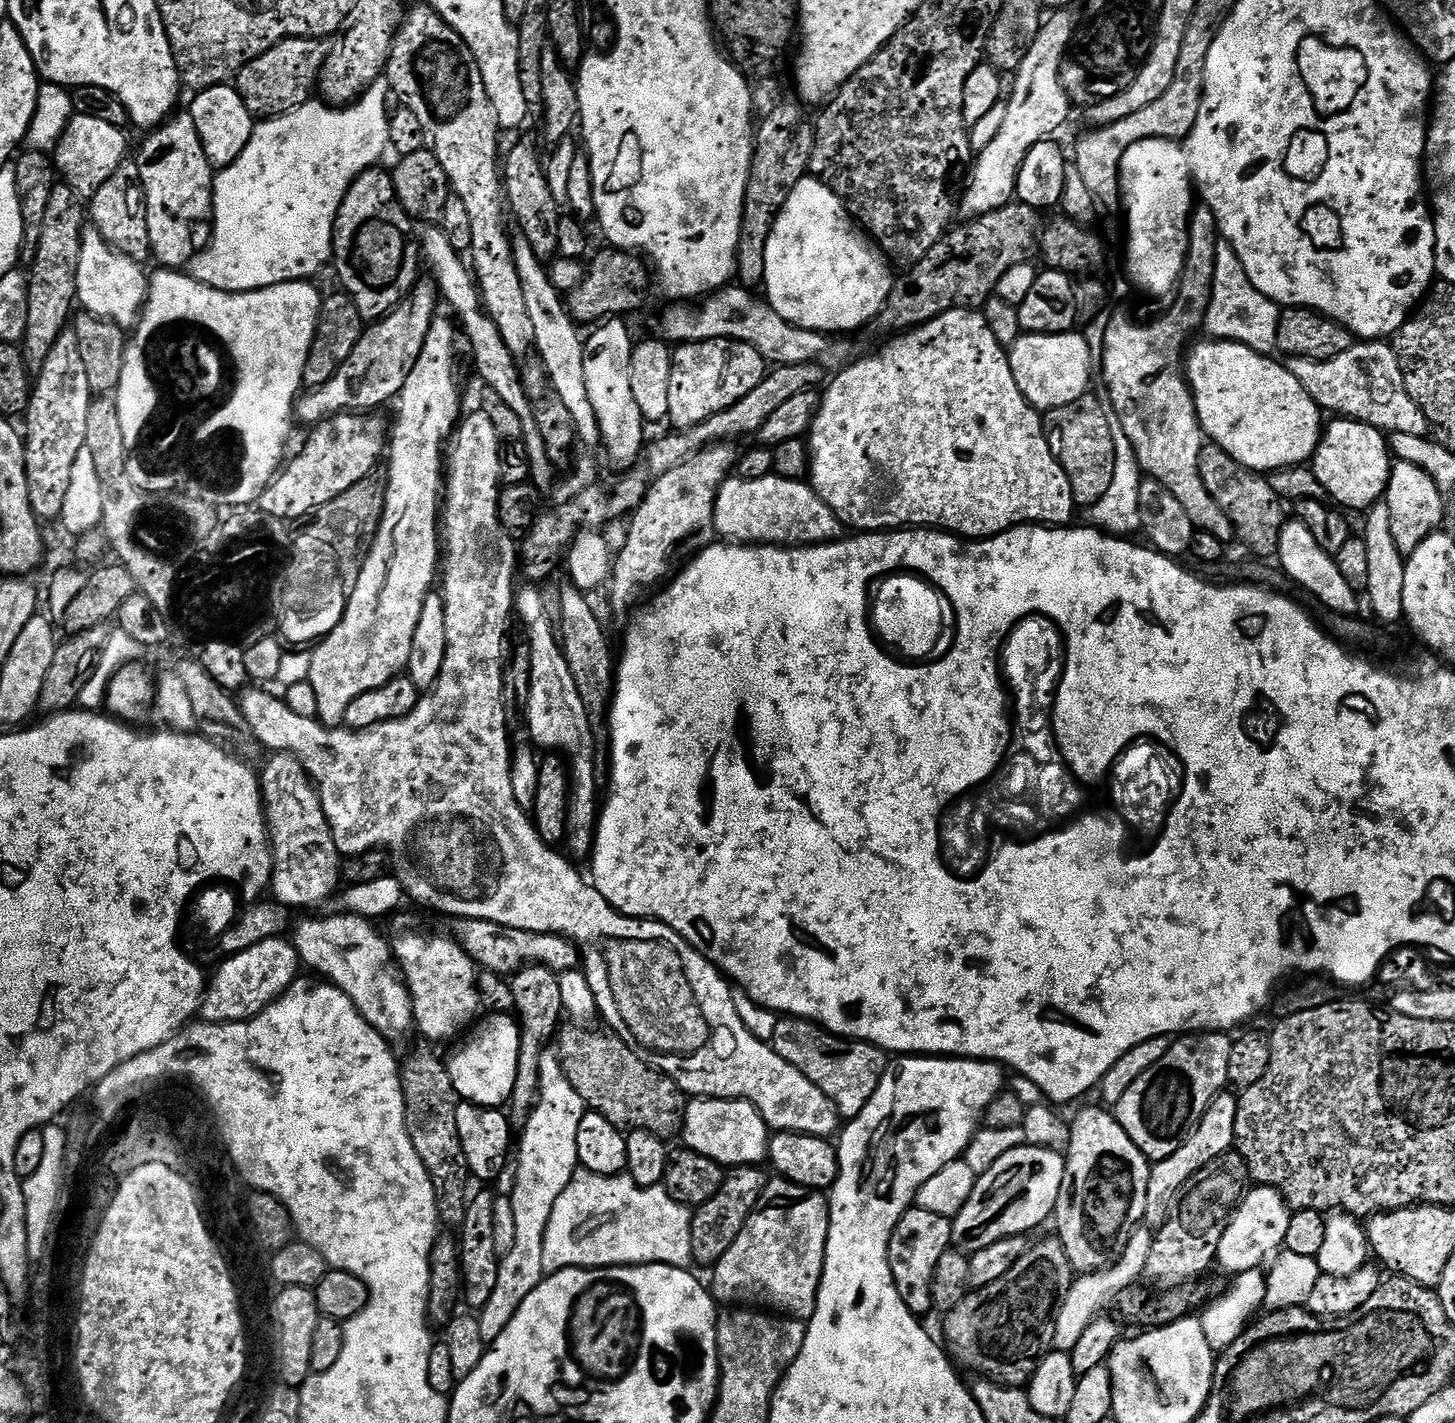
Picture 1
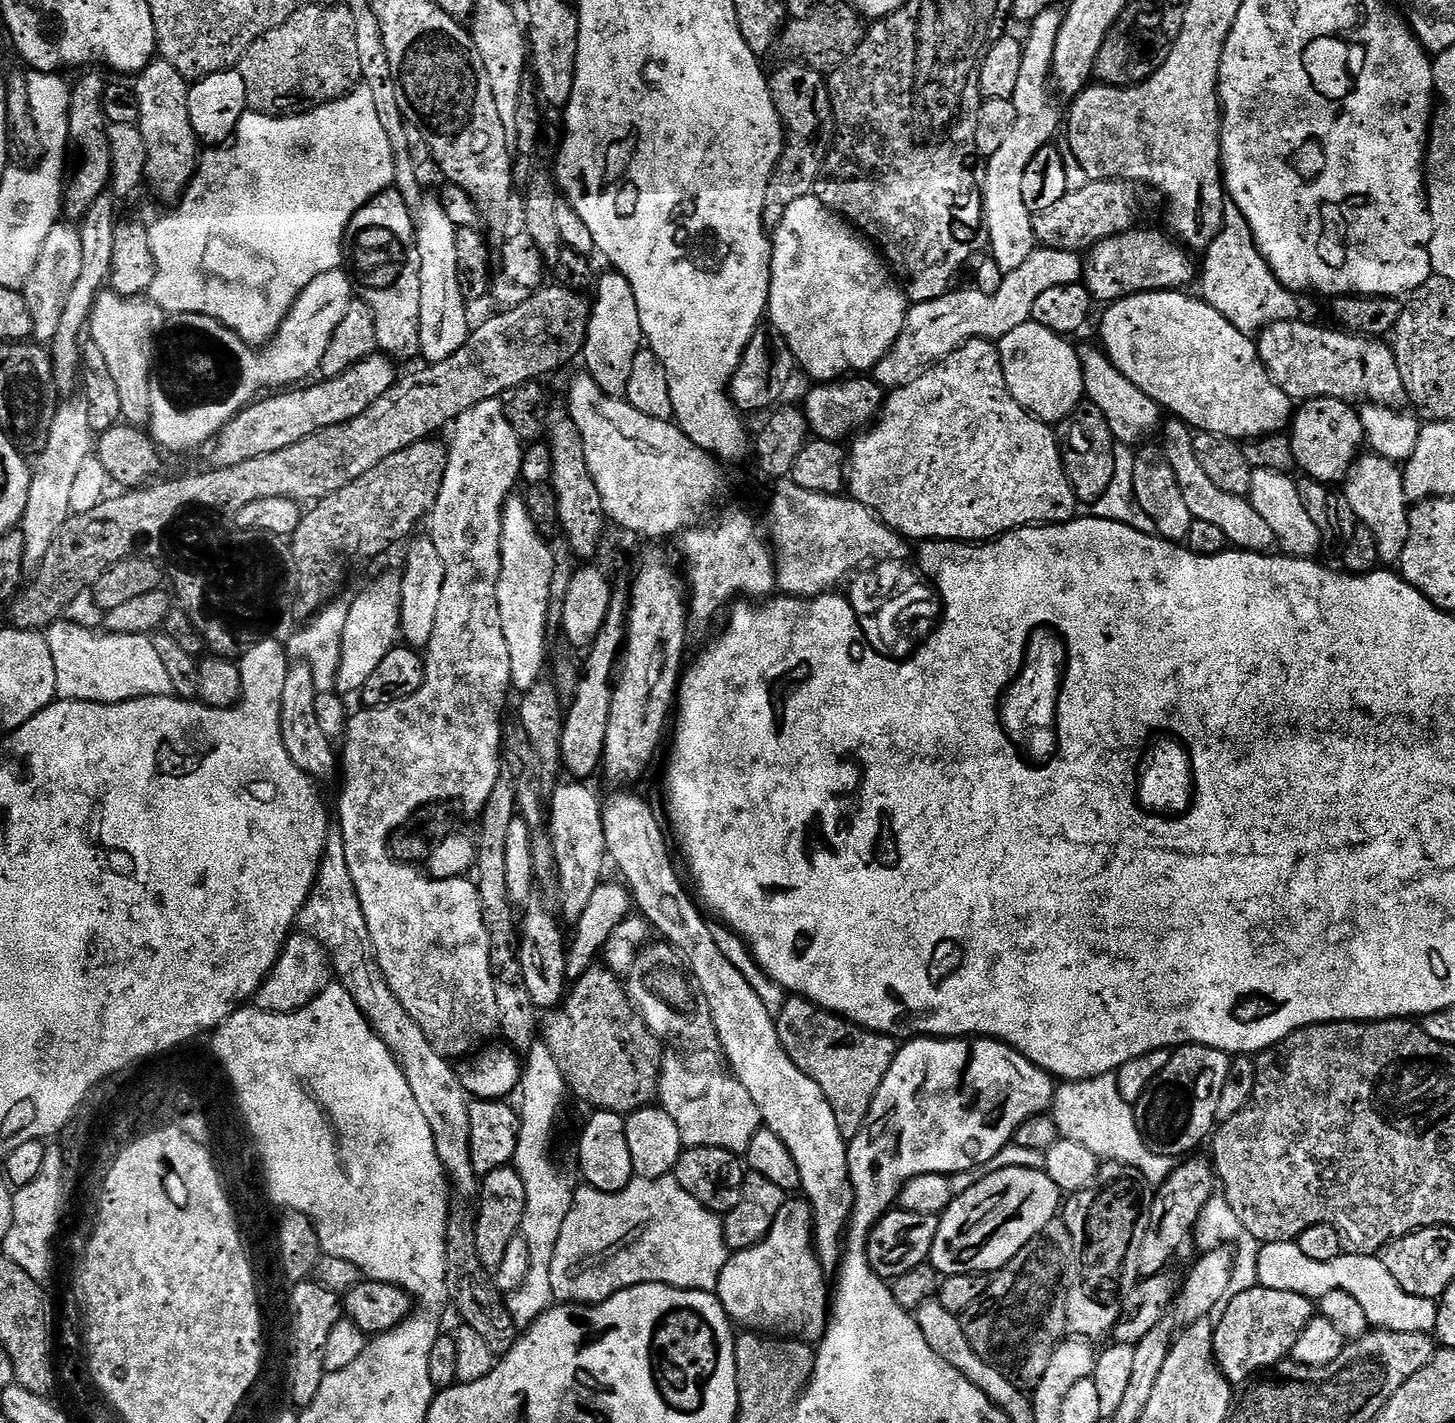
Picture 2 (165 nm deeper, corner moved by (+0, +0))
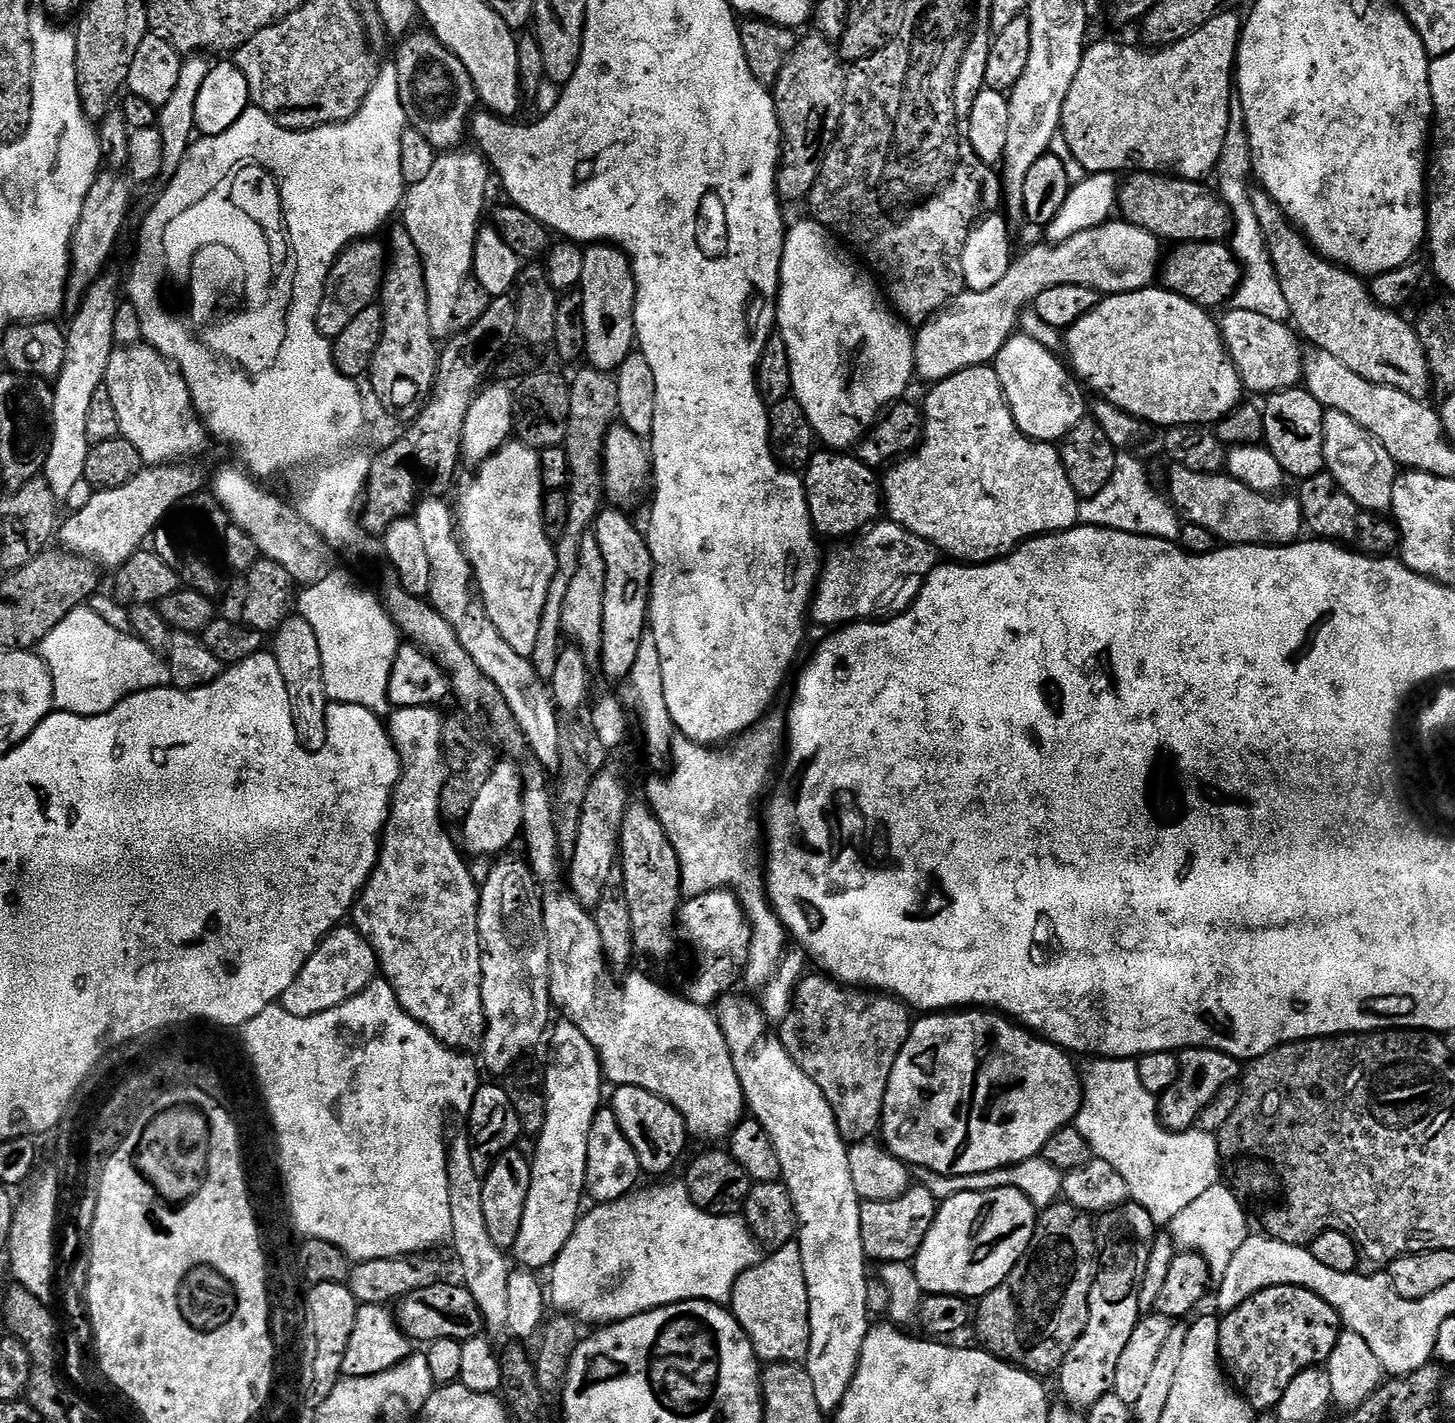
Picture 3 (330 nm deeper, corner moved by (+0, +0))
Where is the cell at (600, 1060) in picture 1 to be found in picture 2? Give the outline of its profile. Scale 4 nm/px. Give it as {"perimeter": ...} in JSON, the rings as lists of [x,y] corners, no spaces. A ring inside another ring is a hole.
{"perimeter":[[[593,966],[588,968],[586,974],[582,974],[579,980],[571,985],[562,1007],[559,1010],[553,1011],[549,1016],[552,1017],[545,1024],[543,1021],[542,1024],[543,1043],[548,1045],[550,1054],[554,1054],[554,1062],[558,1062],[558,1070],[562,1070],[567,1091],[571,1095],[573,1092],[582,1103],[589,1104],[589,1109],[602,1112],[617,1112],[619,1116],[627,1117],[629,1114],[637,1112],[640,1108],[649,1107],[657,1099],[660,1091],[660,1059],[662,1056],[660,1047],[662,1047],[662,1041],[659,1036],[655,1036],[646,1026],[646,1022],[641,1018],[639,1012],[637,1012],[635,1006],[632,1004],[631,998],[628,997],[628,989],[625,981],[619,975],[613,973],[607,966],[600,966],[600,968],[599,966]]]}

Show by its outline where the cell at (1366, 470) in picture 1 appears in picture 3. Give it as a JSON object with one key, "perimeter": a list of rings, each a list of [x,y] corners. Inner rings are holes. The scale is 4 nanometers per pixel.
{"perimeter":[[[1297,386],[1273,392],[1267,397],[1264,410],[1264,444],[1278,458],[1282,470],[1297,481],[1325,471],[1324,466],[1324,414],[1325,409],[1309,394],[1307,388]]]}

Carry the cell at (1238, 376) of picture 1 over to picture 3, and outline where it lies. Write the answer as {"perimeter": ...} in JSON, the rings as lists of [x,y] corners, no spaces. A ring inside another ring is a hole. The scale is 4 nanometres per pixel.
{"perimeter":[[[1153,286],[1143,288],[1137,292],[1127,292],[1121,296],[1109,296],[1101,299],[1096,308],[1090,314],[1086,314],[1073,324],[1066,332],[1066,355],[1067,363],[1081,385],[1093,388],[1100,395],[1101,401],[1118,406],[1126,414],[1136,417],[1137,420],[1143,420],[1149,426],[1161,424],[1161,429],[1167,430],[1177,426],[1212,426],[1217,420],[1230,414],[1245,399],[1246,389],[1244,383],[1240,381],[1238,370],[1230,358],[1230,354],[1224,345],[1224,339],[1220,337],[1220,325],[1215,319],[1211,320],[1209,309],[1200,308],[1194,302],[1182,298],[1176,292],[1170,292],[1163,286]]]}

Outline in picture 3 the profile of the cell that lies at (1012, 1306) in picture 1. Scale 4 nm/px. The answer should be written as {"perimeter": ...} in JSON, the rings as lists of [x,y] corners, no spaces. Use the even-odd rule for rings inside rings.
{"perimeter":[[[1057,1202],[1043,1209],[1036,1217],[1036,1229],[1026,1254],[1022,1254],[1014,1270],[1010,1270],[1007,1278],[990,1290],[990,1294],[979,1297],[974,1329],[980,1335],[983,1351],[1033,1376],[1048,1378],[1051,1372],[1052,1375],[1059,1373],[1066,1354],[1070,1354],[1070,1346],[1082,1338],[1090,1318],[1090,1290],[1096,1277],[1096,1258],[1096,1226],[1089,1213],[1067,1202]]]}

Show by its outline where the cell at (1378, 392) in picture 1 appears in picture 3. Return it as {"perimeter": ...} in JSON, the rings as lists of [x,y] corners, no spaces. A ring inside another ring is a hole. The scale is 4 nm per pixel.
{"perimeter":[[[1233,307],[1231,311],[1225,311],[1225,316],[1219,317],[1220,337],[1224,339],[1226,350],[1245,389],[1249,393],[1271,394],[1283,392],[1285,388],[1297,387],[1304,378],[1306,359],[1306,352],[1300,349],[1301,337],[1285,321],[1271,320],[1263,314],[1254,314],[1250,310],[1237,307]]]}

